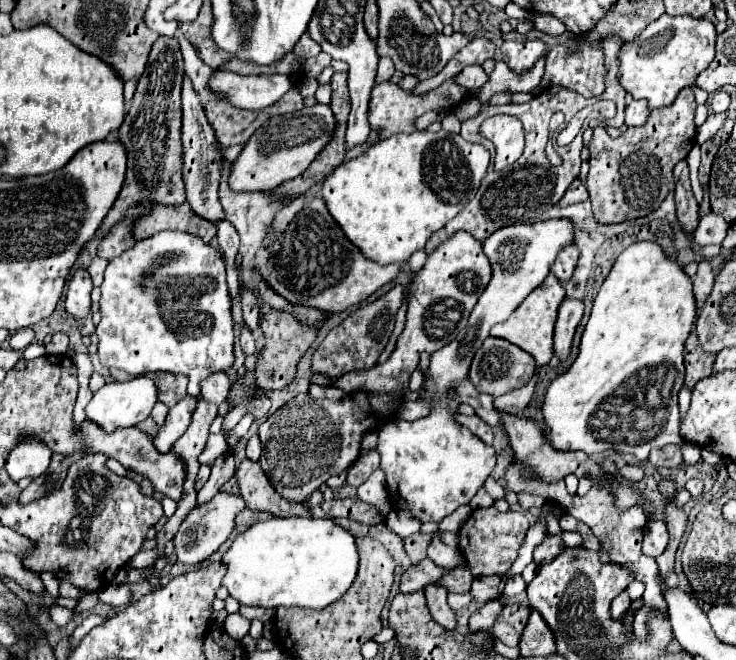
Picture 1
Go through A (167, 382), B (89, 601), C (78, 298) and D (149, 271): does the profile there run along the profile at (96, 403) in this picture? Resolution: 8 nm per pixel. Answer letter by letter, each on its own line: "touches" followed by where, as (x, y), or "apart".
A: touches (154, 386)
B: apart
C: apart
D: touches (138, 376)

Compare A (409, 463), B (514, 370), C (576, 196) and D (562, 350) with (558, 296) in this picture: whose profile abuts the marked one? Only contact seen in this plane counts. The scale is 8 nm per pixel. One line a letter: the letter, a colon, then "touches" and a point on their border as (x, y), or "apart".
A: touches (519, 304)
B: touches (517, 346)
C: apart
D: touches (555, 323)

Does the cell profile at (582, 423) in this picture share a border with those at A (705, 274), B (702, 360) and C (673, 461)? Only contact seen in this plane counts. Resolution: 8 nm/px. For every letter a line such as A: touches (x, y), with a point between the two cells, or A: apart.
A: touches (694, 294)
B: touches (683, 357)
C: touches (661, 447)

